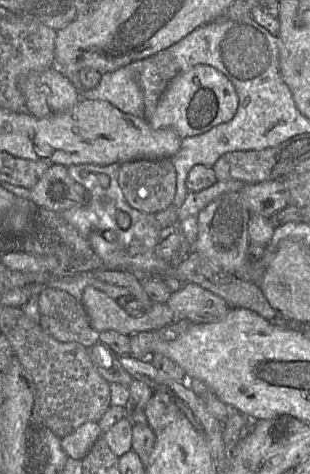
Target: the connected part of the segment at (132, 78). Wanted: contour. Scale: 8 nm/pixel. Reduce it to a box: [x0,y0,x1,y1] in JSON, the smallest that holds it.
[64,62,144,117]

